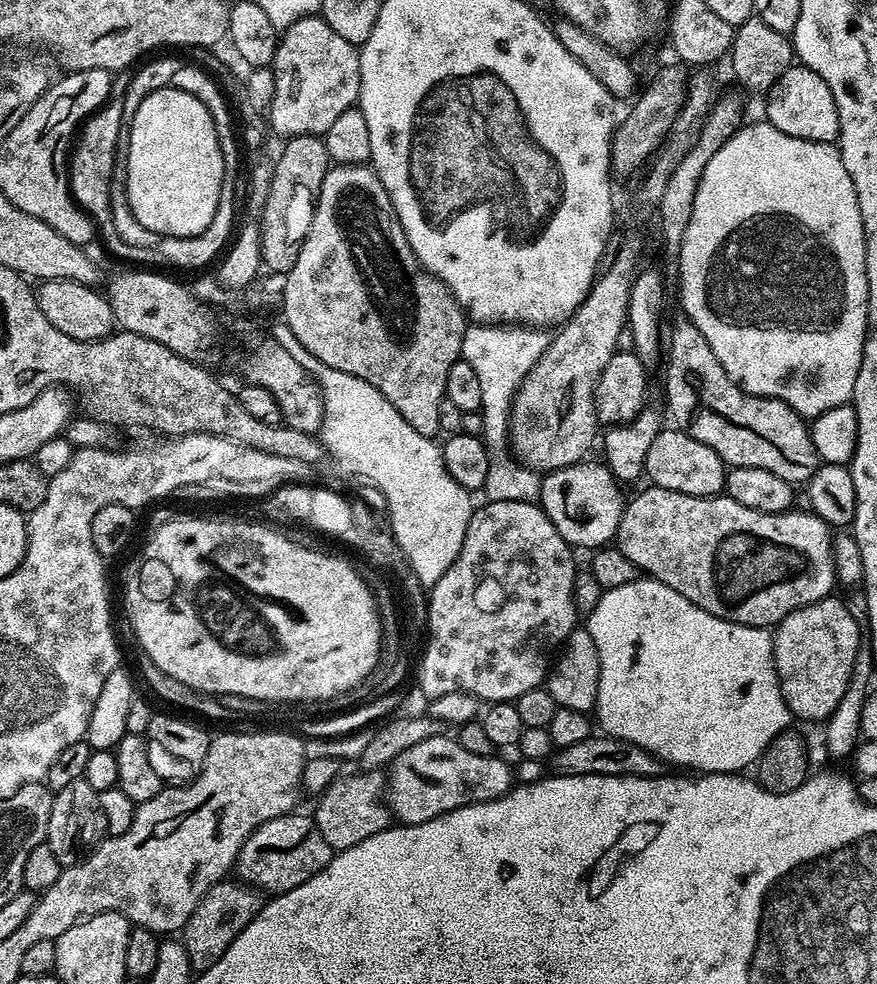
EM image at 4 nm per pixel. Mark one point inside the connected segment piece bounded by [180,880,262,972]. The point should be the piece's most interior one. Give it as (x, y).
(226, 909)

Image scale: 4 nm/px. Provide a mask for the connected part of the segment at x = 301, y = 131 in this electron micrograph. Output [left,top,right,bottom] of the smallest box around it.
[266,14,360,138]

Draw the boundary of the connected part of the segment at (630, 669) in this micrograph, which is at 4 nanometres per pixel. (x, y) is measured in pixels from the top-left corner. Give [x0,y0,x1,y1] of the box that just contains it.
[586,578,794,774]

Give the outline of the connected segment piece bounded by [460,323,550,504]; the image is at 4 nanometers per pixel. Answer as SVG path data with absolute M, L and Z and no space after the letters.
M473 323L465 327L462 338L461 357L470 362L471 368L480 379L482 389L482 437L486 454L490 458L490 470L486 470L486 482L482 489L488 500L498 502L530 502L540 499L541 473L534 468L517 466L510 459L510 441L508 439L508 419L512 409L512 400L524 381L524 376L542 358L550 336L547 331L536 326L505 326L502 324Z

